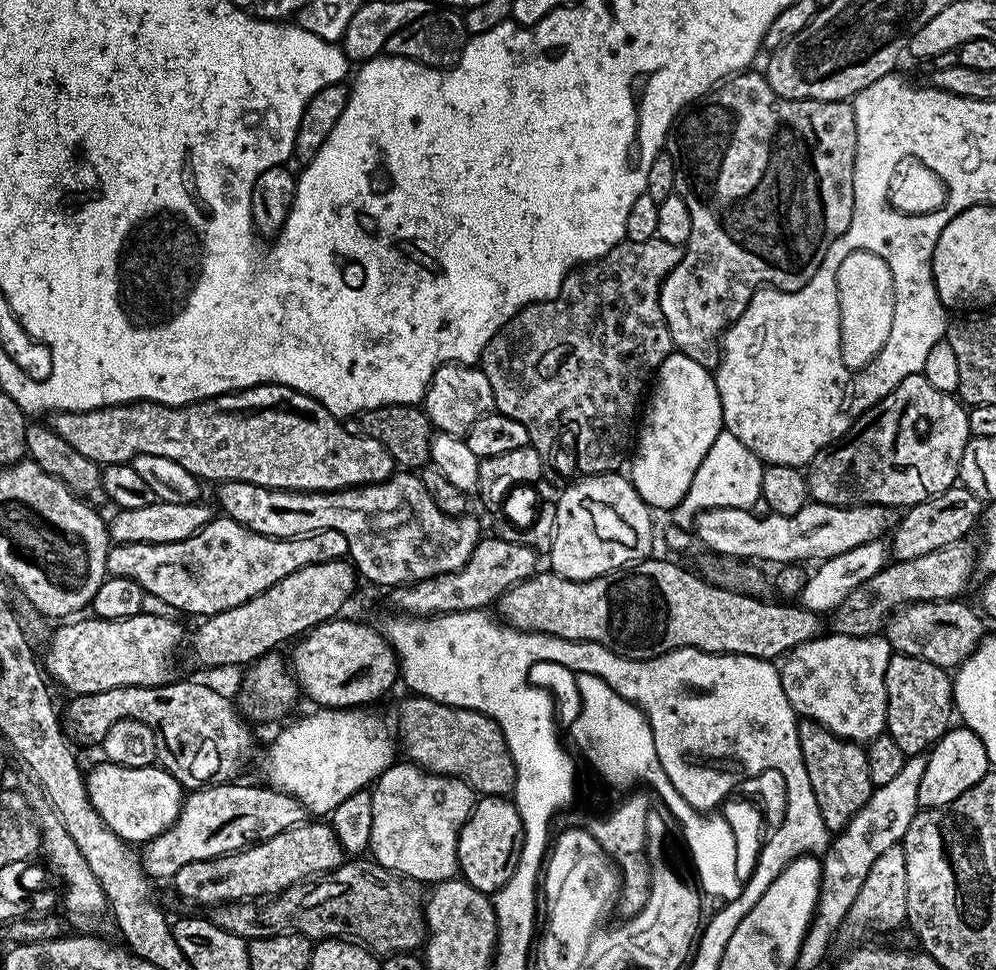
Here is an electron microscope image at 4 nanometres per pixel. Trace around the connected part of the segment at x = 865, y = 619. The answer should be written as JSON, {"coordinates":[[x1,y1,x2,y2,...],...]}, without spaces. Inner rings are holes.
{"coordinates":[[967,539,954,542,950,546,942,546,942,550,934,550,930,554,922,554,922,558,910,558,909,560,896,560,889,563,874,578,866,578,858,590,854,590,839,604,832,609,830,619,832,619,831,631,837,636,875,636,885,627,888,617,897,608,905,604,931,604,933,600,955,600,961,594,968,578,972,574,972,567,978,560,978,552,968,545]]}

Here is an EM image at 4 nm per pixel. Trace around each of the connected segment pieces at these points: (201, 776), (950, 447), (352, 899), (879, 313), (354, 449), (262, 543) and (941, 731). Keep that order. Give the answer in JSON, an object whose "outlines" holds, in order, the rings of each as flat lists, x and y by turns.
{"outlines":[[[178,680,158,688,135,684,85,696,73,695,69,699,72,701,68,704,68,720,78,739,96,742,104,741,114,722,142,721,150,726,156,739,159,767,169,772,185,790,235,781,244,764,252,760,252,732,244,725,245,717,218,689,196,680]],[[922,374,911,376,910,378,902,378,902,382,898,382,898,386,890,394,886,394,886,398,882,398,874,407,863,412,853,422,852,429,848,431,847,436,843,440,824,448,806,465,808,492,812,495,809,497,817,504,829,504,835,508,850,508,861,504,878,504,881,506,901,504,901,509,907,510,914,504,921,504,931,500,932,497,942,494,946,489,953,487,957,483,960,475,960,463,962,462,962,450,966,450,966,442,969,438,968,408,953,393,934,390,934,386,930,386,930,382,926,382,926,378]],[[352,858,332,872,325,872,323,876,311,882,290,886,280,895,263,902,215,905,211,909,210,919,222,930,240,935,248,942,267,936,281,936,284,932,296,932,299,936,307,936,313,942,333,938,359,942,376,954,412,952,419,949,426,939,426,921,421,897,419,900,411,887,415,888,405,877,393,872,391,868,383,868,371,858]],[[868,249,844,256,837,274,840,310,840,350,843,364,850,370,865,368,890,336,893,325,893,275,887,262]],[[259,384,243,392,229,392,226,396,216,396,198,404,185,404,183,408,142,400,134,404,95,408,89,412,57,412,51,417,50,427,70,442,78,454,96,461,97,465,127,464,135,456,165,456,178,462,191,476,201,481,241,480,263,488,283,488,293,492,334,492,342,488,381,484,394,474,392,455,382,442,373,436,349,432,326,409,302,410,286,400,272,404,274,398,288,396,288,388,284,394,278,390,280,384]],[[221,515,219,519,209,519,201,532,196,532,190,538,178,542,169,544,113,543,109,547,106,558,107,575,138,582,145,593,158,595,163,601,174,606,180,614,193,612,196,618,203,618,225,612,234,606,242,606,242,602,254,599,282,578,286,578,286,574,294,574,294,570,302,566,348,556,348,543,342,534,338,534,338,530,314,532,290,540,276,540,273,536,263,536,252,532,245,524,239,524,238,521,231,520,226,515]],[[894,654,886,666,886,698,888,699,887,735,898,742,905,757,927,753,943,738,954,720,952,698,953,677,945,669,917,656]]]}

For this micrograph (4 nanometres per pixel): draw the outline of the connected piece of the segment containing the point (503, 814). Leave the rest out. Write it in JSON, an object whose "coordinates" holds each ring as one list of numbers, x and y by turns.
{"coordinates":[[481,795,458,834,459,875,479,892,495,894,510,882,524,849,524,823,515,803,504,796]]}

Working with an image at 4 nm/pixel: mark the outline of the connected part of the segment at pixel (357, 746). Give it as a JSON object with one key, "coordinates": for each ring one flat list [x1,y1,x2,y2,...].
{"coordinates":[[320,708,312,710,309,716,288,724,272,740,268,757,264,760,264,776,269,785,280,792,289,792,309,813,317,812,317,817,327,817,338,806,338,802,350,798,350,794,363,792,397,759,398,748,388,737,388,728,372,713,364,708]]}

